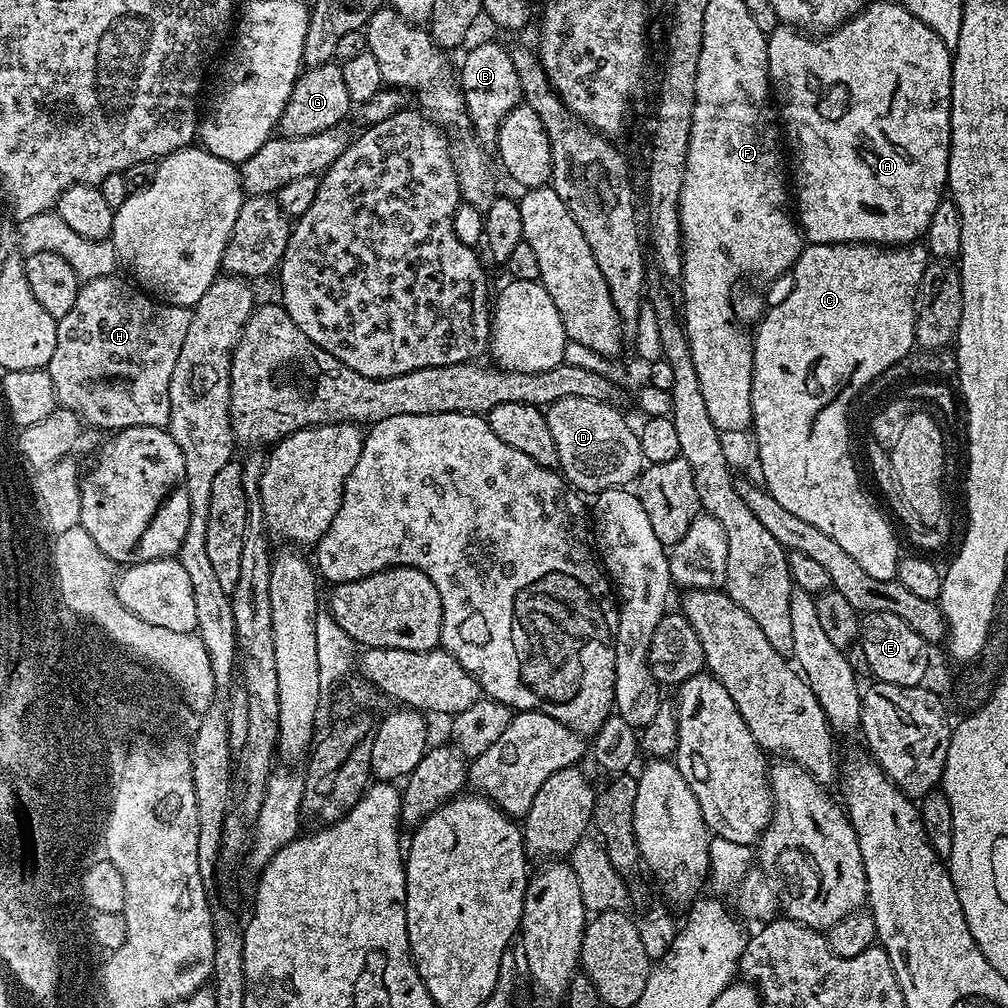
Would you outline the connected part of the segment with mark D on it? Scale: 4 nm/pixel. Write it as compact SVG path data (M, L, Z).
M562 398L546 409L550 434L558 446L558 468L565 480L581 494L599 494L608 488L623 488L639 477L646 461L642 454L640 438L635 427L624 421L624 416L611 403L594 398Z

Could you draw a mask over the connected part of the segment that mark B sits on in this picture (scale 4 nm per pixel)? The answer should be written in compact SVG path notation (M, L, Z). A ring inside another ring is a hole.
M500 44L474 45L465 54L460 68L458 64L458 83L476 139L484 146L495 145L505 114L514 110L522 100L518 70L514 70L511 51Z

